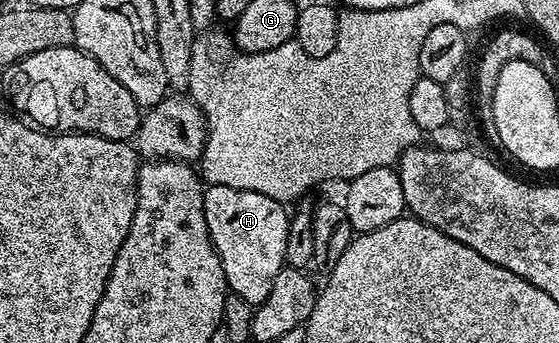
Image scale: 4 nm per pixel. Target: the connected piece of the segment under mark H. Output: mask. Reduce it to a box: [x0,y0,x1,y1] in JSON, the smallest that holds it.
[203,185,291,305]

